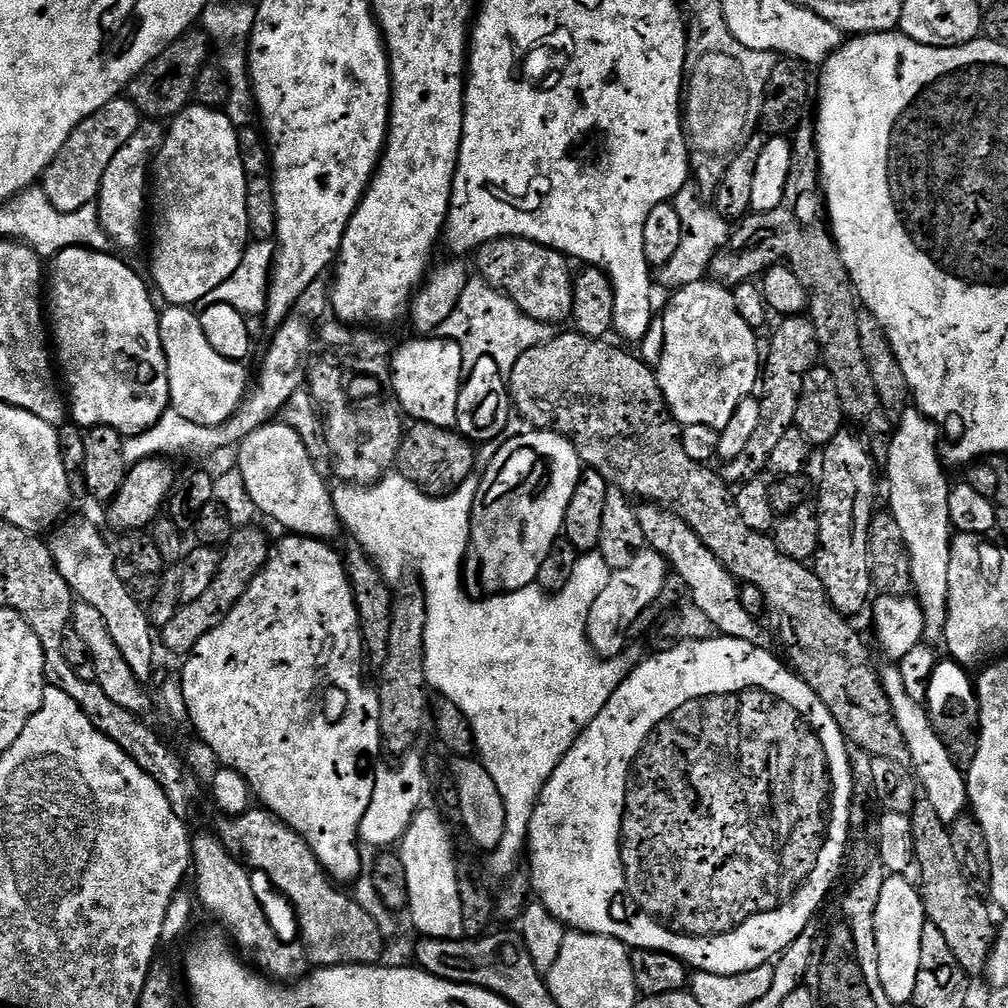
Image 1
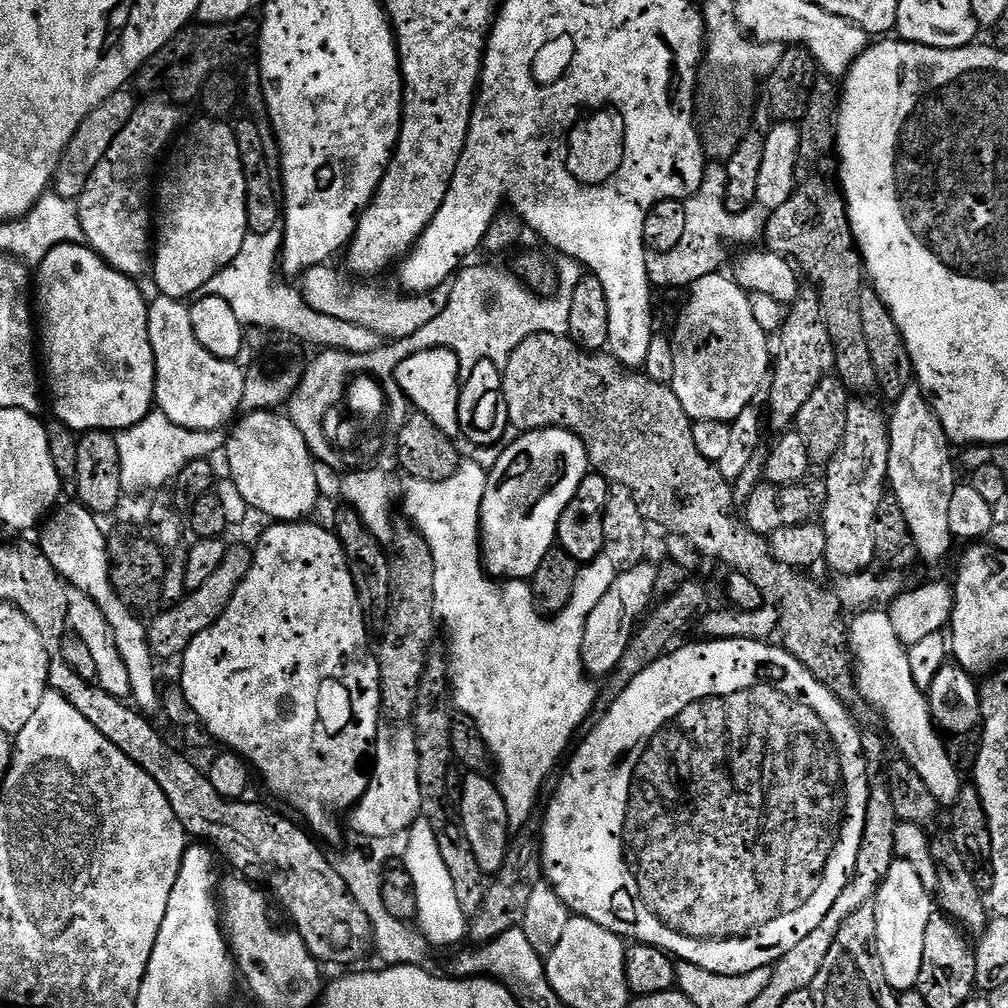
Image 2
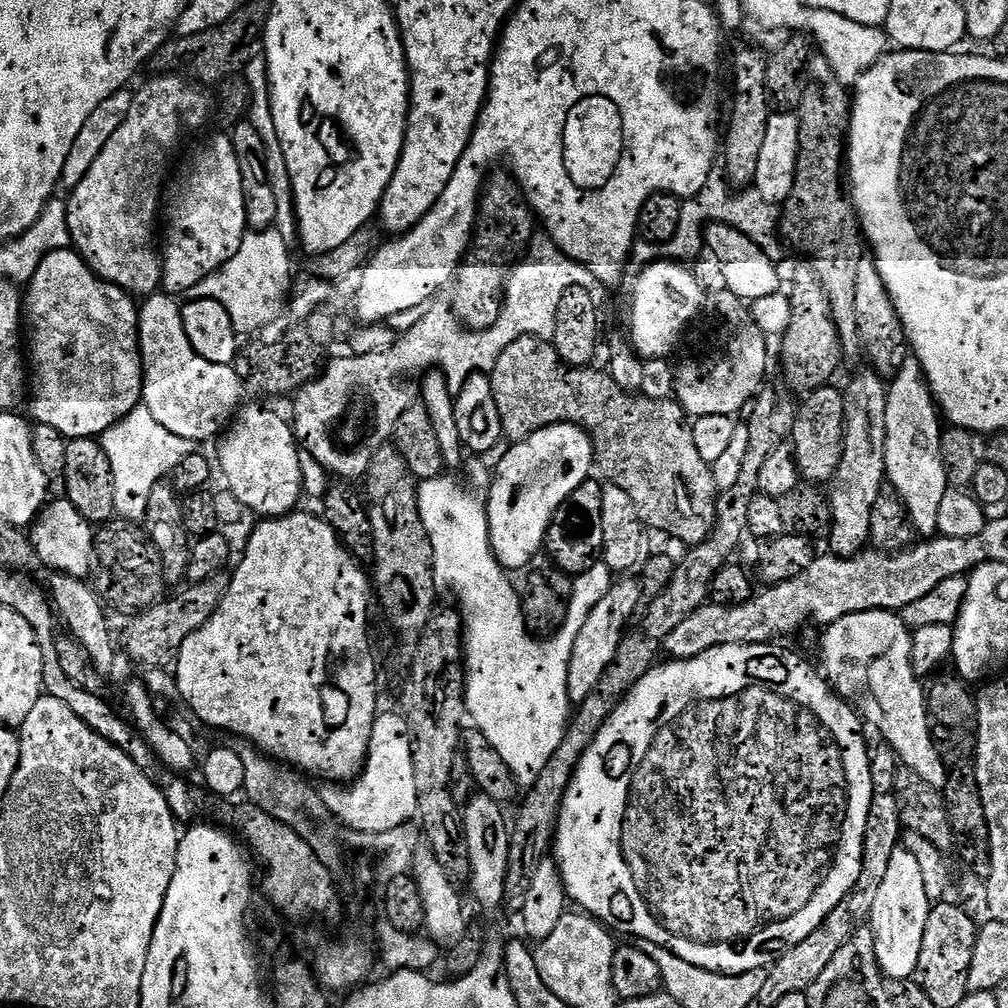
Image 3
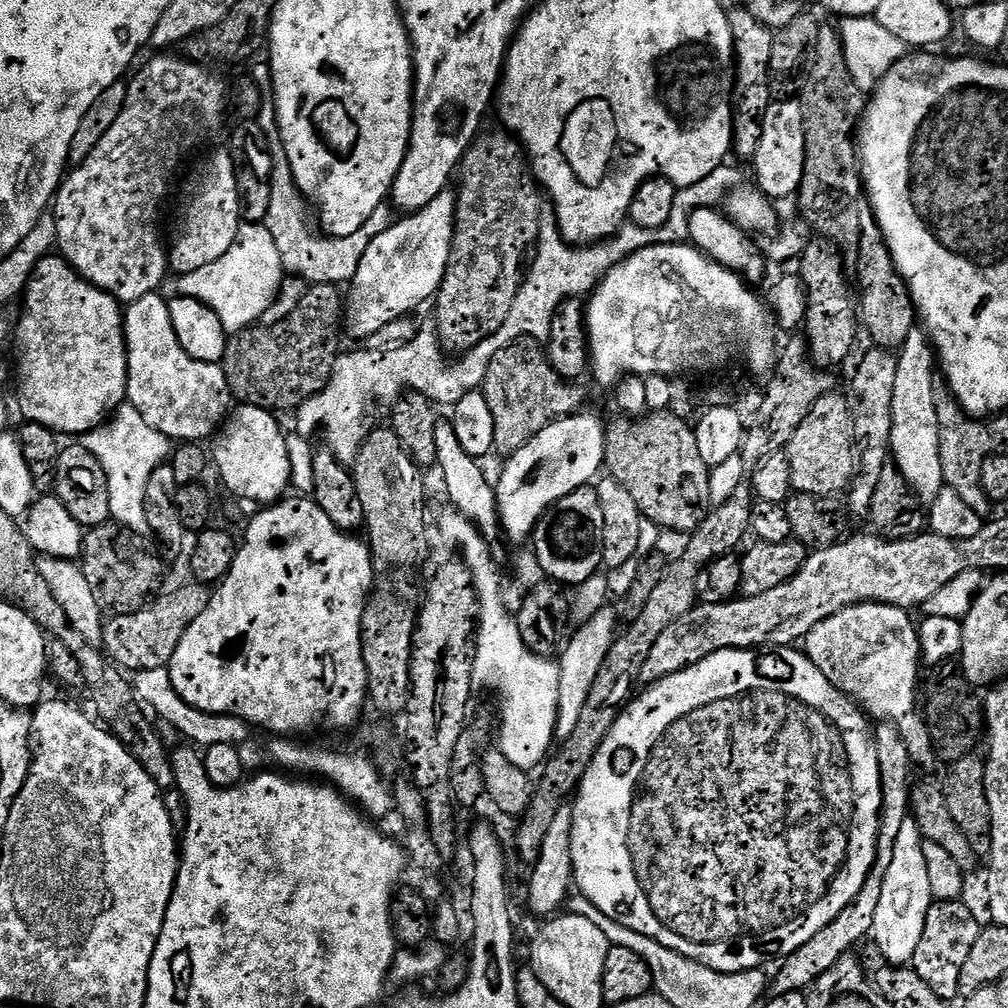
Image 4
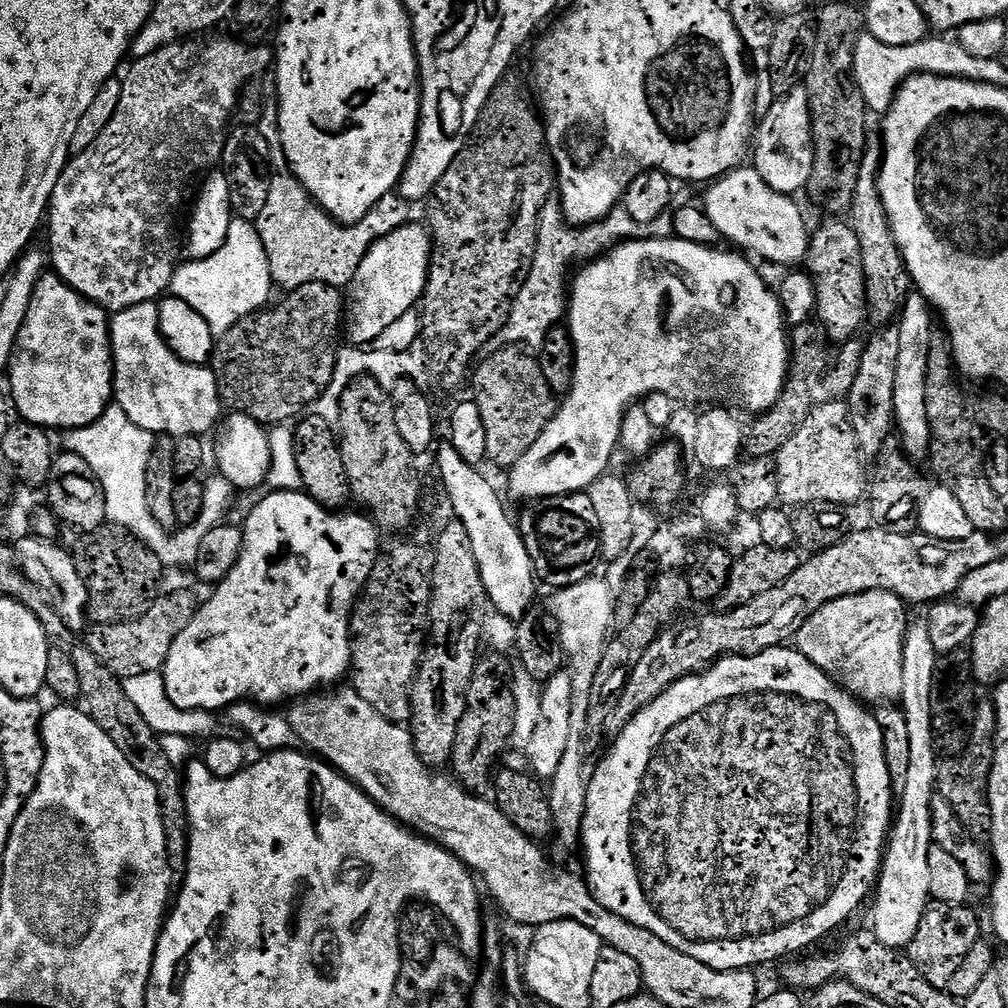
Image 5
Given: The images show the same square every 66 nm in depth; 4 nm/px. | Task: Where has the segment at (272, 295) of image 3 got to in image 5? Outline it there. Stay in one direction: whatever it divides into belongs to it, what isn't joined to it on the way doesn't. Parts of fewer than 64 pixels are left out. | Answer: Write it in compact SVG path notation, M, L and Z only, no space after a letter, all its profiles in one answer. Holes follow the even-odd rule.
M234 218L226 242L210 258L181 263L169 284L171 295L186 302L206 318L215 337L238 321L261 311L274 291L270 264L253 221Z

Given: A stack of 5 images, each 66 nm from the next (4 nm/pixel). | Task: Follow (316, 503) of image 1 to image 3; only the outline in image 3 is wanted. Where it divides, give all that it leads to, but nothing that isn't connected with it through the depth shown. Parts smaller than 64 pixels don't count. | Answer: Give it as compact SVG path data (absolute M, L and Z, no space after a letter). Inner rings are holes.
M243 405L221 439L216 462L230 491L243 507L260 518L275 518L293 511L302 497L301 449L291 423L272 410Z

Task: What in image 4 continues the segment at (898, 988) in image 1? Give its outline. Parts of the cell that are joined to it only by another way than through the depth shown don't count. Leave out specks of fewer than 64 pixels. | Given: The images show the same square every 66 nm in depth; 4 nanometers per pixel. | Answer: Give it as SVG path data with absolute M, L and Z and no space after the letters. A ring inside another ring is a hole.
M909 818L902 822L902 830L898 830L898 840L894 842L894 858L890 858L890 870L886 870L886 878L882 882L882 899L878 902L878 910L874 914L874 926L870 933L871 939L876 939L873 940L874 946L891 964L897 966L907 965L914 950L918 950L918 942L926 926L926 914L934 903L930 890L930 874L926 874L926 858L922 855L924 841L915 820Z

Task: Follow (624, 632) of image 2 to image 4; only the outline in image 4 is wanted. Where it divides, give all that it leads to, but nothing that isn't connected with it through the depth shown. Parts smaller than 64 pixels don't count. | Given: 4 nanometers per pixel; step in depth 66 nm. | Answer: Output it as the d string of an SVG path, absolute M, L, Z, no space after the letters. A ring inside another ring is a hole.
M611 606L599 608L591 613L590 619L582 628L571 633L558 656L560 677L558 678L558 706L556 707L557 737L569 736L582 715L582 706L586 706L586 698L590 694L590 686L594 686L594 678L598 678L598 670L602 670L602 662L606 662L606 654L610 654L610 646L618 635L616 628L616 612Z

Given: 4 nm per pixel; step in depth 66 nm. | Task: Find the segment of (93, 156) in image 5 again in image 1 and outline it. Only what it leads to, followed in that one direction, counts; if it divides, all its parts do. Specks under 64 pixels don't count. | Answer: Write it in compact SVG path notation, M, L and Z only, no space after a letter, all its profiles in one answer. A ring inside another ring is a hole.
M160 122L141 123L140 129L114 154L110 166L106 166L106 174L102 178L98 211L100 224L108 235L109 241L120 248L136 248L140 239L146 236L146 220L144 224L144 204L150 200L150 169L156 158L156 151L164 141L166 128Z

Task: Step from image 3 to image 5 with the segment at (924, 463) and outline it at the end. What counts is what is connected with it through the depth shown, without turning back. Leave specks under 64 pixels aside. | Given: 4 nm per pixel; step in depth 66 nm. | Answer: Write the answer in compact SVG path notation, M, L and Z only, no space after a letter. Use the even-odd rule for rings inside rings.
M909 294L904 298L904 306L894 328L898 333L898 366L894 370L894 428L900 447L909 458L927 457L932 446L926 398L926 366L930 362L930 346L934 335L932 316L934 320L934 309L925 296Z

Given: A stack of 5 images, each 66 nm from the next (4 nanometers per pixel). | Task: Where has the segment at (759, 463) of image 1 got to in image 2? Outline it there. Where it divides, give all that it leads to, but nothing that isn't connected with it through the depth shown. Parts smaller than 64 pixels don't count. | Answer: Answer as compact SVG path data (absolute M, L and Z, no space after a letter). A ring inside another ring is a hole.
M804 298L797 299L796 303L787 309L778 339L780 339L780 345L777 348L775 345L774 348L774 363L770 368L770 383L766 388L766 396L768 392L768 408L772 411L772 428L776 434L783 434L795 425L798 410L802 410L802 406L806 406L806 401L809 400L810 394L814 394L818 382L822 382L826 376L833 375L836 363L830 334L826 330L823 320L820 319L819 303L807 304Z

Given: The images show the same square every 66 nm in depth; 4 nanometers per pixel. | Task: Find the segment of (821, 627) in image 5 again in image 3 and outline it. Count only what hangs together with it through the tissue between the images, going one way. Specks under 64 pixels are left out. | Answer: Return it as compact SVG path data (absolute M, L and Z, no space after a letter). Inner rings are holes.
M859 612L838 618L823 629L824 641L820 644L820 660L824 663L823 675L831 689L842 700L851 702L857 713L868 720L884 735L883 740L896 751L903 767L912 768L930 786L943 790L948 781L949 765L944 763L940 750L932 738L932 725L928 718L926 688L912 665L913 629L904 624L903 615L896 612Z

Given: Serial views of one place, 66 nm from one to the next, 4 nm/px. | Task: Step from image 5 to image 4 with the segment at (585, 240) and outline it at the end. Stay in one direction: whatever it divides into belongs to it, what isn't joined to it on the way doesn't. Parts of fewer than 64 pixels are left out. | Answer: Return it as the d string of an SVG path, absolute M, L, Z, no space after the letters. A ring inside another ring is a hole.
M728 167L715 168L710 174L706 174L706 178L702 178L702 182L679 189L674 198L674 210L670 210L666 226L660 226L658 230L642 230L636 224L625 222L615 236L610 236L607 240L597 240L595 244L577 246L569 244L561 236L560 227L556 225L555 211L541 211L540 229L534 250L539 252L540 260L548 260L548 264L540 264L540 268L548 272L548 280L556 280L556 288L552 288L552 292L556 292L556 296L561 296L563 300L587 297L615 264L621 264L638 250L655 244L685 243L688 240L690 214L699 208L716 208L723 205L728 199L728 193L741 183L739 170Z

